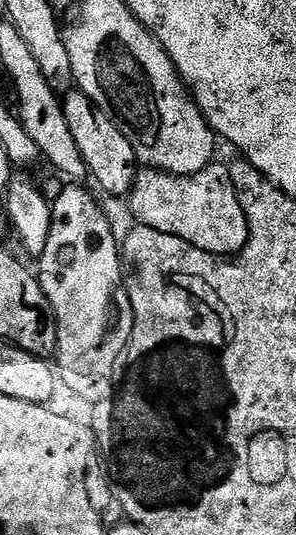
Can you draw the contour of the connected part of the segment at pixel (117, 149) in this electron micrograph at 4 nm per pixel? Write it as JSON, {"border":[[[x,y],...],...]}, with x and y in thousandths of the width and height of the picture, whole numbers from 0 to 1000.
{"border":[[[233,170],[213,181],[209,193],[236,250],[250,250],[250,265],[291,303],[301,331],[314,338],[324,335],[324,344],[345,357],[368,359],[378,366],[429,368],[459,338],[466,301],[453,273],[426,265],[426,250],[284,172]]]}

